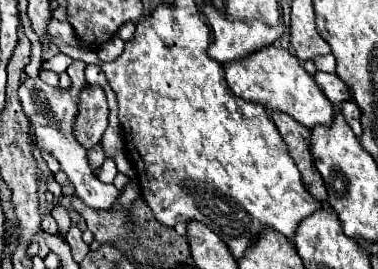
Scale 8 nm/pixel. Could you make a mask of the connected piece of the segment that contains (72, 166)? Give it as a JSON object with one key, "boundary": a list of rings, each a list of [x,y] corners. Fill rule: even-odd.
{"boundary":[[[77,60],[77,64],[69,66],[68,75],[71,76],[71,86],[65,90],[45,84],[39,76],[27,78],[19,86],[19,100],[21,100],[25,116],[33,124],[37,148],[41,152],[49,152],[61,164],[61,170],[69,176],[69,180],[75,186],[75,196],[81,198],[91,208],[109,210],[113,206],[113,202],[117,200],[119,190],[113,184],[103,184],[99,178],[95,178],[95,174],[89,166],[87,148],[83,148],[79,144],[79,140],[75,138],[75,130],[73,130],[75,128],[75,114],[79,114],[79,92],[87,86],[83,70],[85,70],[85,62],[81,62],[81,60]]]}

